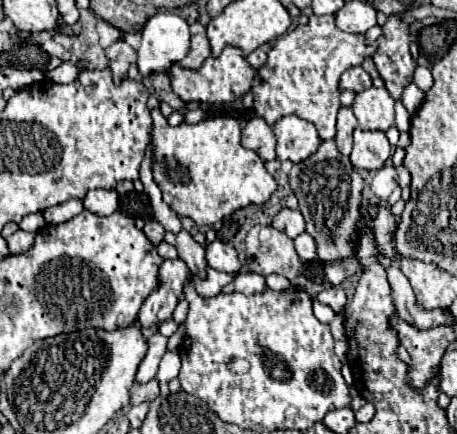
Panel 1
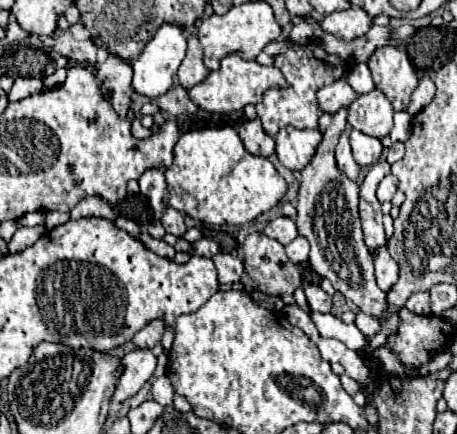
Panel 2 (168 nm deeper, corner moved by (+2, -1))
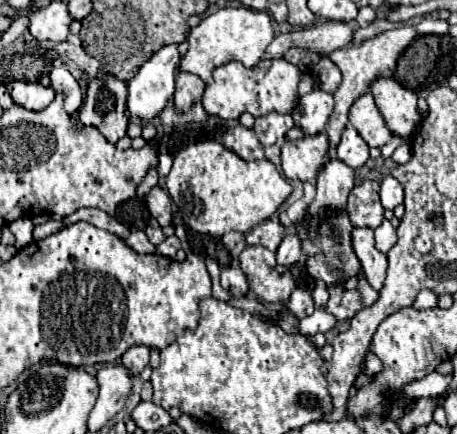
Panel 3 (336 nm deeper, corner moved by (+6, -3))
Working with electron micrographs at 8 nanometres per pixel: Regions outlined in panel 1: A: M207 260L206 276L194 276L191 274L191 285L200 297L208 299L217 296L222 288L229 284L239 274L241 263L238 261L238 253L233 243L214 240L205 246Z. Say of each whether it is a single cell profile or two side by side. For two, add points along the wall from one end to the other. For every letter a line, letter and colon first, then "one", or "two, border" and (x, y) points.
A: two, border (207, 266), (218, 271), (232, 272), (234, 274)

